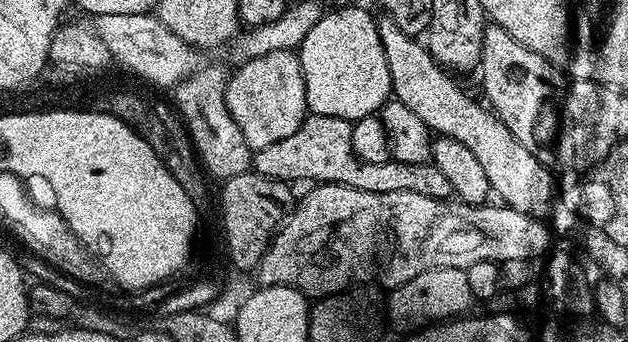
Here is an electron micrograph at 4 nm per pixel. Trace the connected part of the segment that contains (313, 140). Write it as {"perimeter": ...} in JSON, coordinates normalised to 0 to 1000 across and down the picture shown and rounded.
{"perimeter":[[[490,336],[487,351],[479,357],[479,368],[473,368],[473,383],[460,392],[460,404],[447,404],[447,415],[433,415],[432,424],[420,433],[404,436],[403,444],[403,500],[409,512],[419,512],[422,520],[447,526],[455,532],[468,532],[467,526],[502,526],[495,532],[513,532],[518,538],[548,538],[557,550],[568,556],[588,556],[594,567],[619,567],[626,556],[651,556],[651,567],[677,567],[677,579],[696,579],[697,585],[710,585],[720,570],[718,535],[704,512],[702,497],[696,497],[696,485],[685,474],[678,480],[659,480],[658,474],[632,474],[631,468],[615,468],[613,474],[581,474],[575,462],[568,462],[568,450],[562,439],[562,392],[559,389],[561,354],[545,351],[543,345],[530,345],[529,339]]]}

